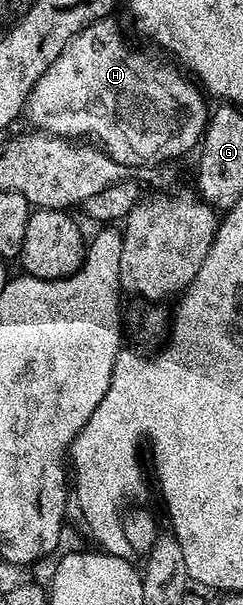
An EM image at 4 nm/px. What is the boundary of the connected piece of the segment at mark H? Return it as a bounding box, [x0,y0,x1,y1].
[25,17,208,169]

